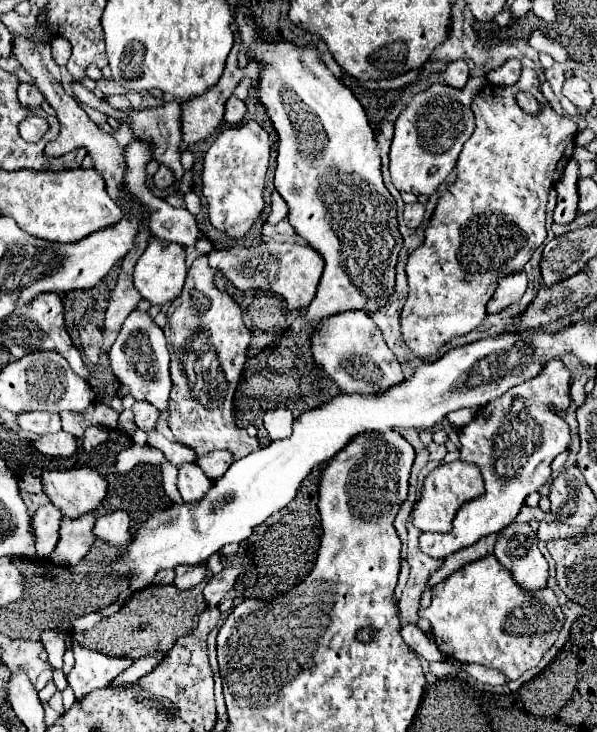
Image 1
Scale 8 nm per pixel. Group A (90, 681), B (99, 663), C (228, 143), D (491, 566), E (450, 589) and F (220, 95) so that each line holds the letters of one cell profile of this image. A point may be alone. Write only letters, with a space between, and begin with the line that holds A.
A B
C
D E
F

